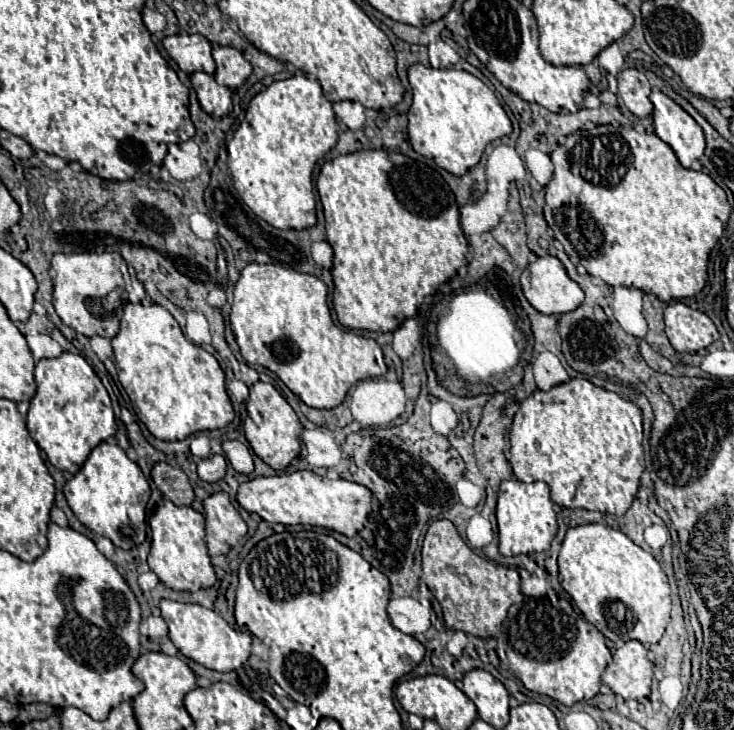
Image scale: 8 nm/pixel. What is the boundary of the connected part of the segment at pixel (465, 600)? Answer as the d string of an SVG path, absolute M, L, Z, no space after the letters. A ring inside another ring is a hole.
M434 520L424 536L422 580L440 602L446 626L478 638L498 636L508 608L522 600L518 572L474 554L450 520Z

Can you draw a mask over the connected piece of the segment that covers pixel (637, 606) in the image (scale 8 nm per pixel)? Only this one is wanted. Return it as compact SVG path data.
M604 524L568 528L558 554L562 588L572 596L584 618L612 642L640 640L656 644L670 622L670 584L658 560L636 546L626 534Z

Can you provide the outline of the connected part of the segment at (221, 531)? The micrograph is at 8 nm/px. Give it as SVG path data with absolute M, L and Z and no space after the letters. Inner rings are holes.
M226 492L210 494L204 500L204 516L206 516L206 542L210 556L228 554L232 546L240 542L246 534L246 522L232 506Z

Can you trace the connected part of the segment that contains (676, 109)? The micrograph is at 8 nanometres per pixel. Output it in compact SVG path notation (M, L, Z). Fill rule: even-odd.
M658 88L652 90L650 100L654 104L652 118L656 136L670 144L684 168L690 168L694 160L702 158L706 148L702 128L682 106L662 94Z

